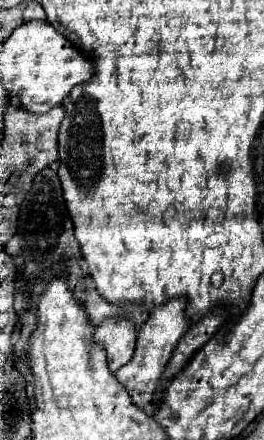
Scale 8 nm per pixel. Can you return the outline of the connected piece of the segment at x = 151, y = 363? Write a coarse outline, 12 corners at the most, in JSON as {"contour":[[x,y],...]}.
{"contour":[[186,302],[154,306],[134,356],[116,372],[132,402],[146,408],[190,328]]}

